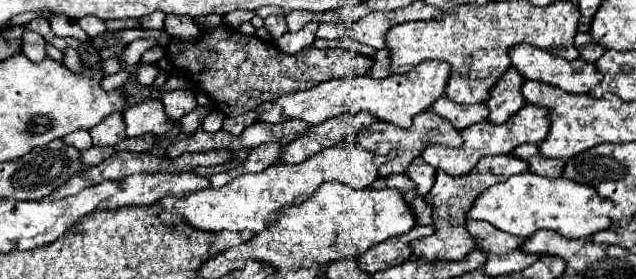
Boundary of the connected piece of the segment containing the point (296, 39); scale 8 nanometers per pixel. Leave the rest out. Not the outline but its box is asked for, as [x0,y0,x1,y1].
[274,22,318,54]

